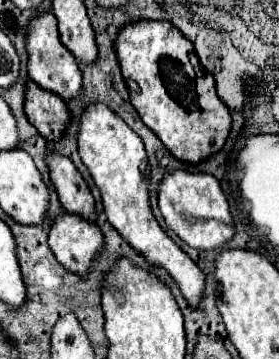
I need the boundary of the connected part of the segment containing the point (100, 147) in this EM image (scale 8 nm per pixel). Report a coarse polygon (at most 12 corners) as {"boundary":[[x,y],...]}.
{"boundary":[[107,105],[81,117],[79,153],[109,223],[165,269],[191,309],[205,273],[159,227],[141,137]]}

